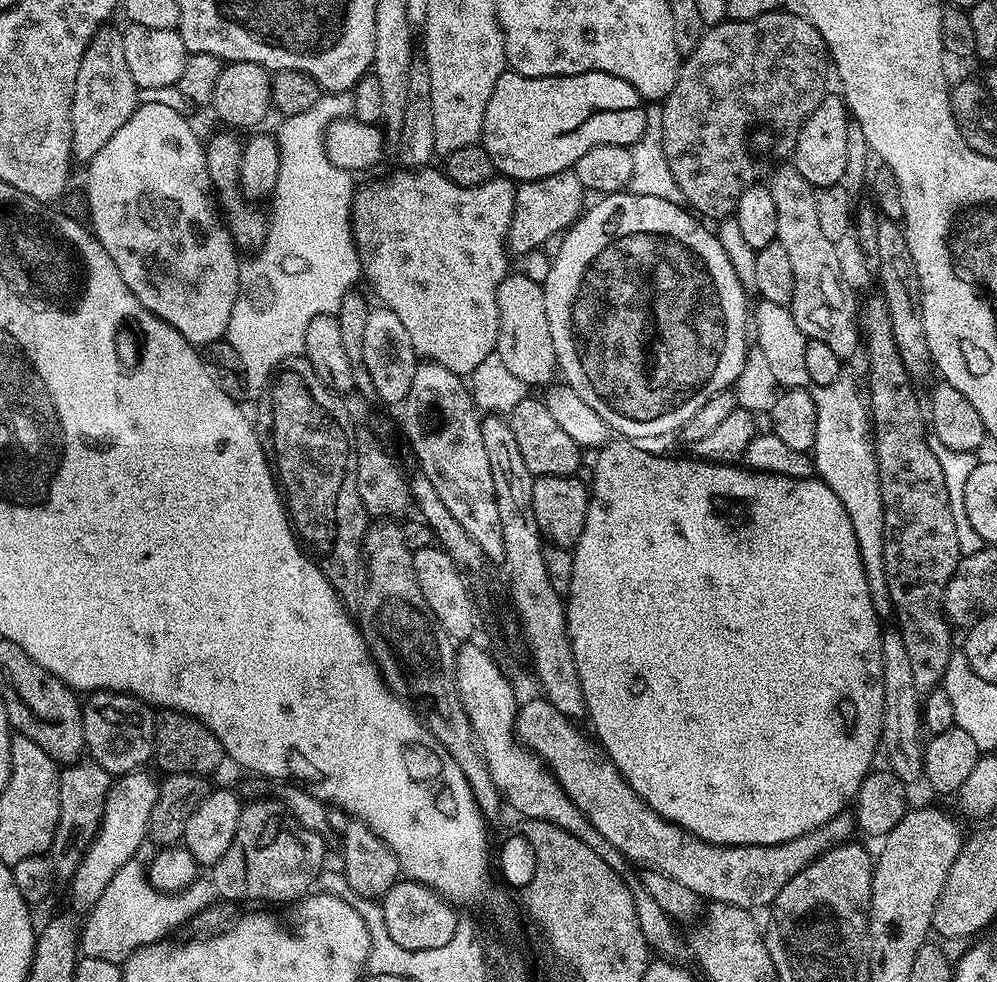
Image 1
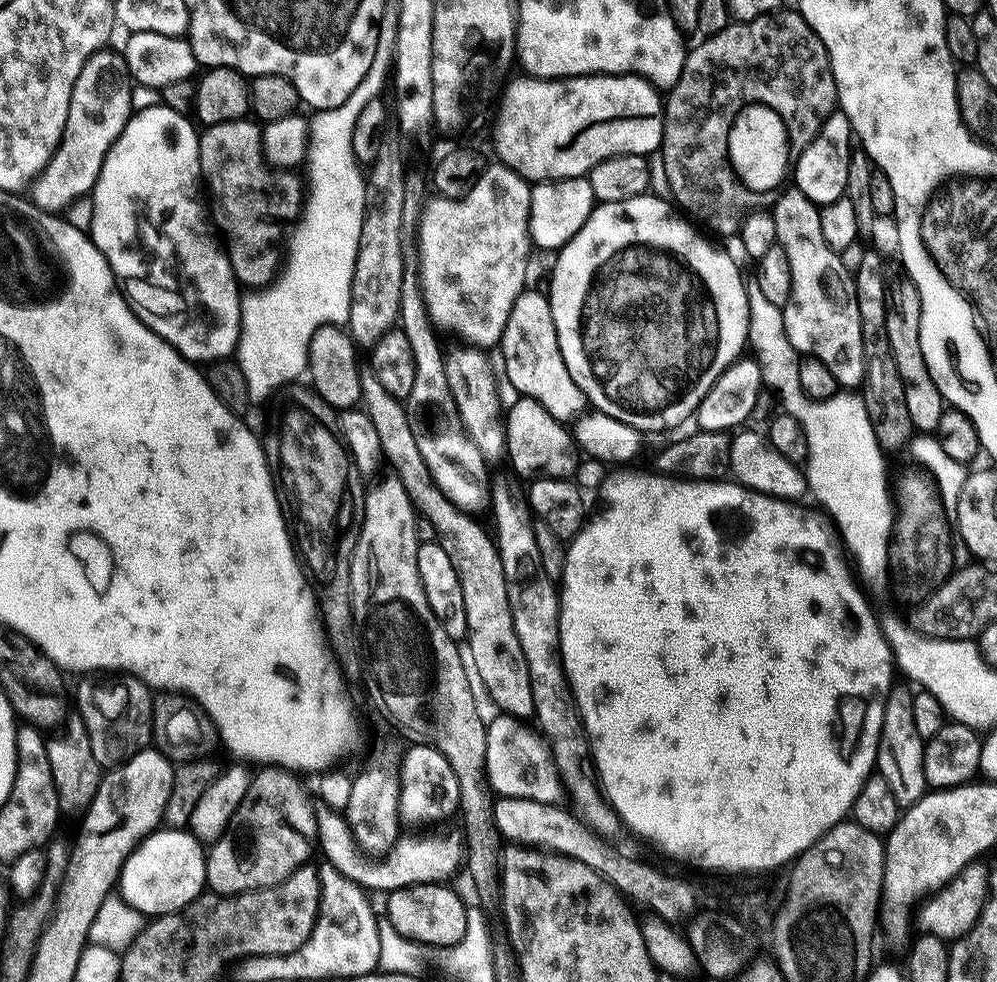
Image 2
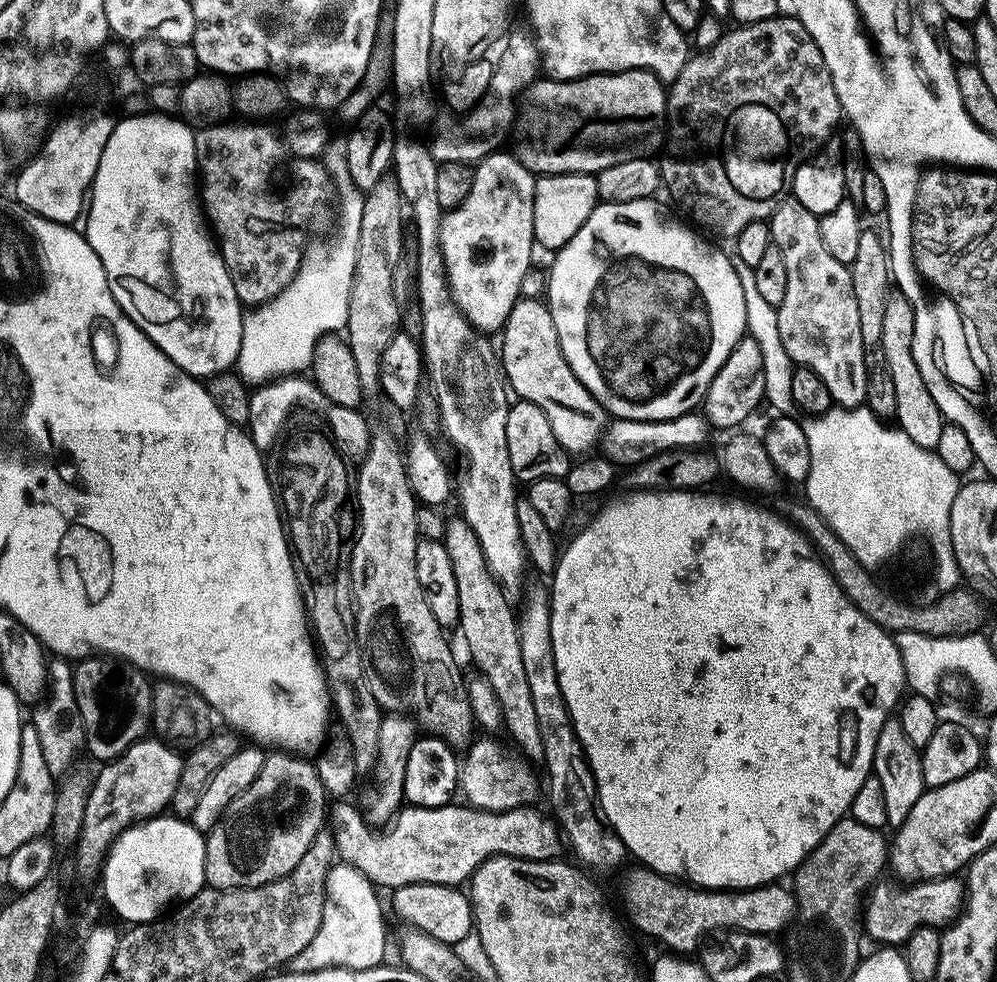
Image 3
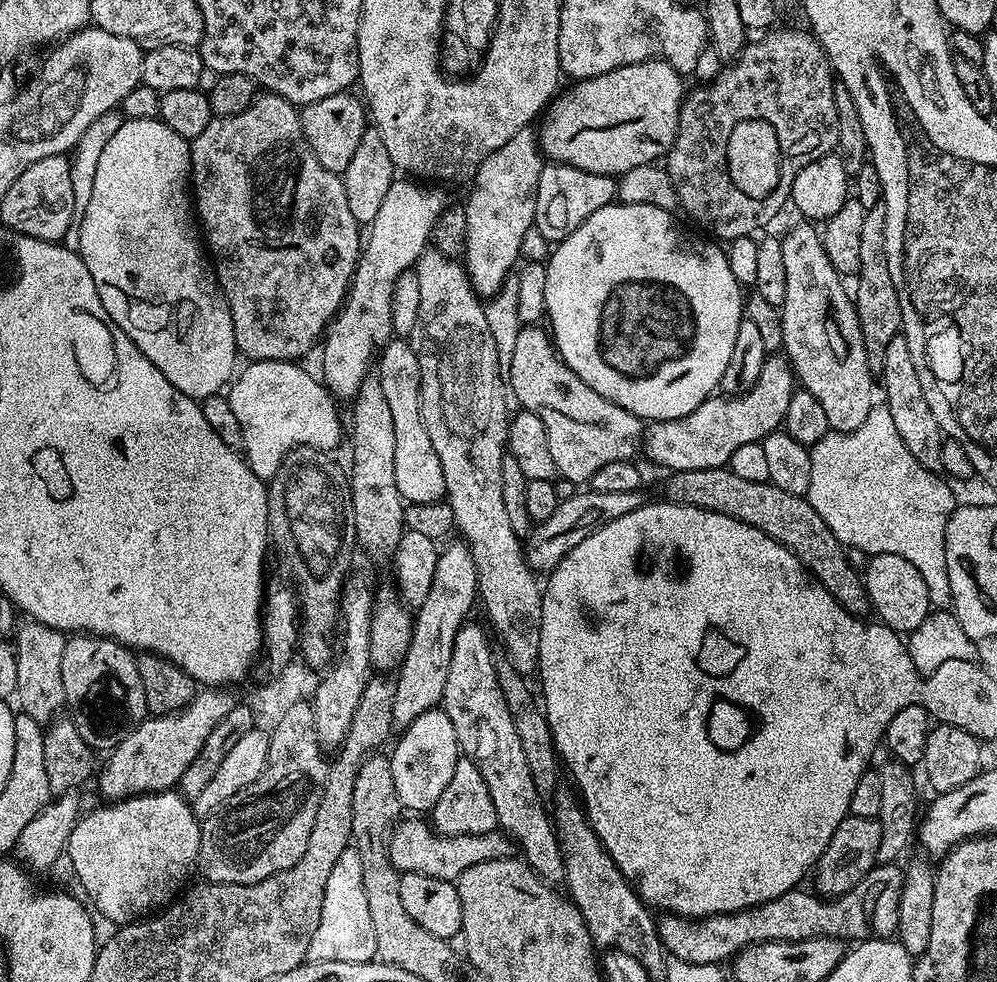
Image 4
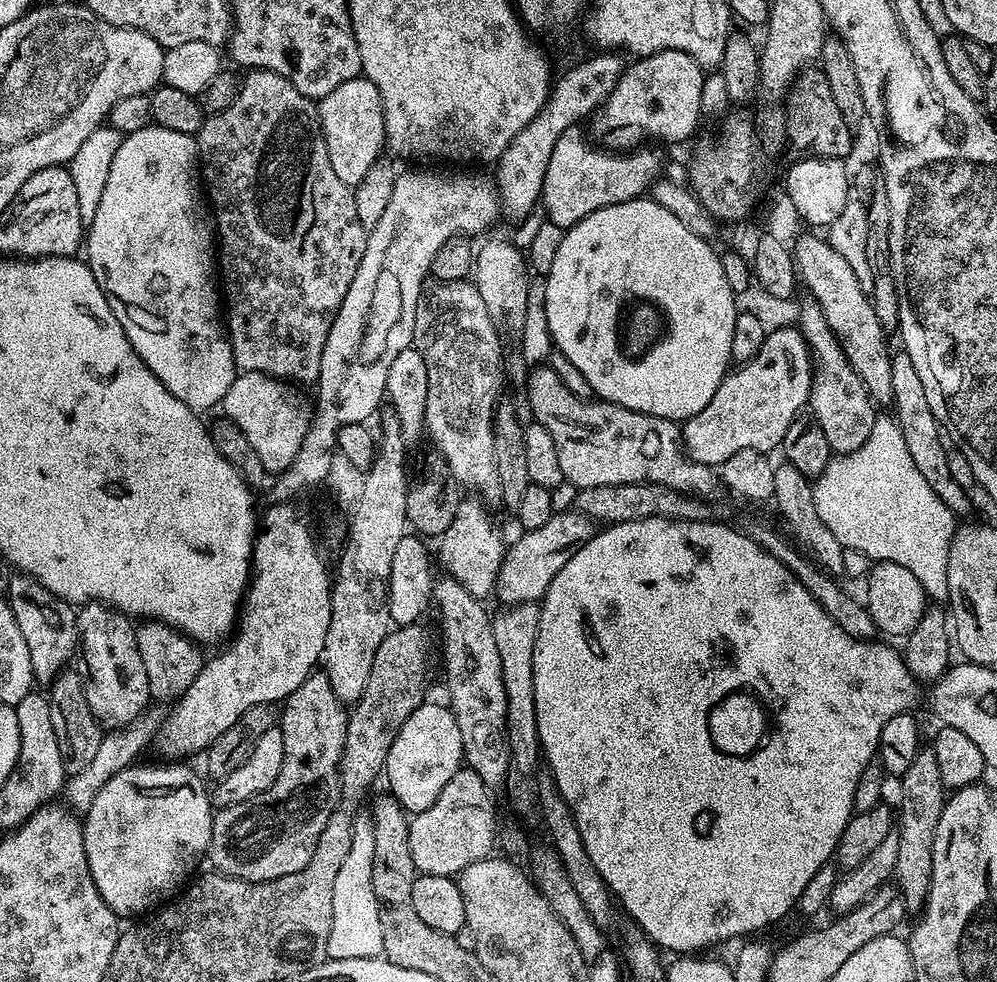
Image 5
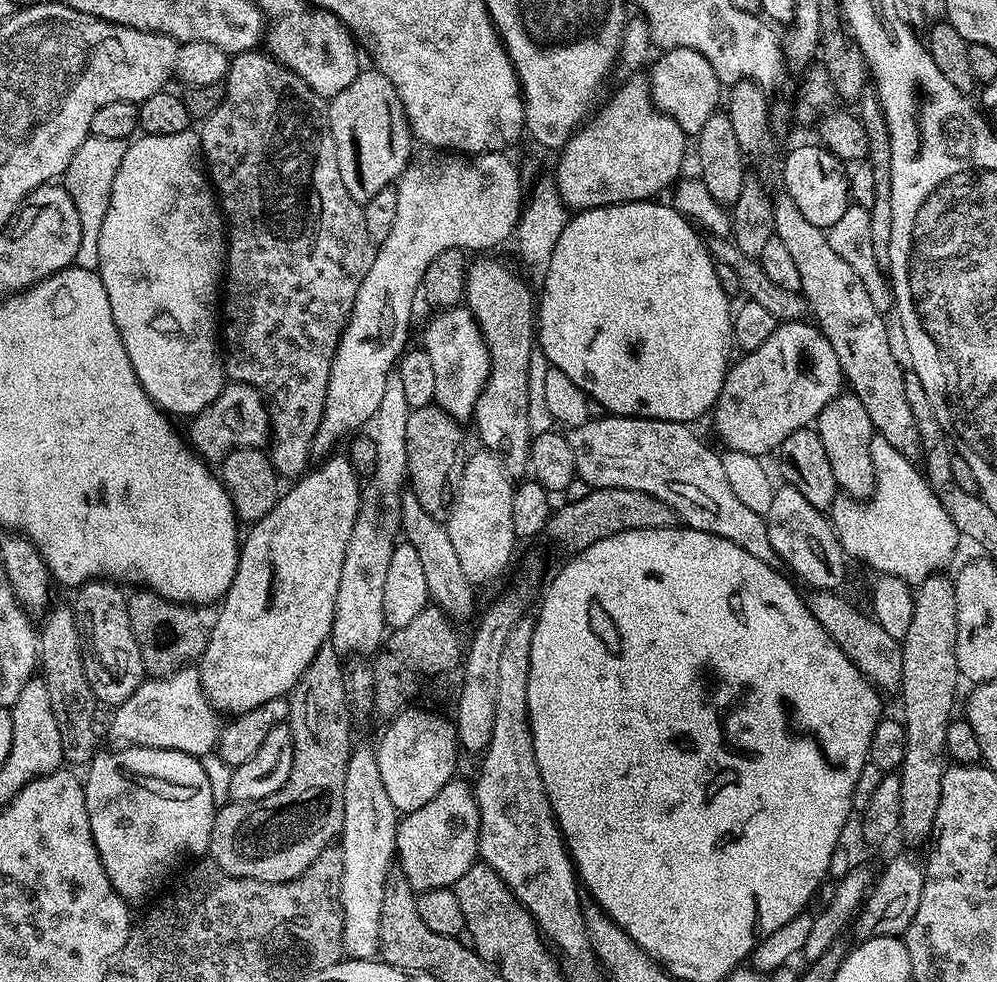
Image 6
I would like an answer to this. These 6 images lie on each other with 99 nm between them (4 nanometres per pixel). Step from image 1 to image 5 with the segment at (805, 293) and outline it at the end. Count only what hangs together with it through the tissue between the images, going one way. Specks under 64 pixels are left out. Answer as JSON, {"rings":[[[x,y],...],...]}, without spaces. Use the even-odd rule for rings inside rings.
{"rings":[[[815,302],[800,312],[798,321],[800,333],[806,338],[808,349],[812,351],[812,395],[810,397],[811,415],[818,418],[818,424],[826,434],[826,442],[830,442],[833,453],[843,454],[858,450],[866,438],[870,438],[870,430],[874,430],[874,422],[878,415],[877,405],[868,395],[862,378],[850,366],[838,338],[830,330],[822,310]]]}

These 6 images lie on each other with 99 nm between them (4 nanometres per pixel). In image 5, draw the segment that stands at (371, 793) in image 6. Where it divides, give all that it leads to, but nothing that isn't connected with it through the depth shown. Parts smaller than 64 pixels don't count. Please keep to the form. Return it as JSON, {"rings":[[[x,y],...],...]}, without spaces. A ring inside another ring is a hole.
{"rings":[[[360,814],[352,822],[354,838],[350,838],[350,854],[346,854],[346,862],[338,869],[338,879],[334,881],[334,918],[330,922],[330,942],[328,943],[328,959],[358,958],[370,960],[379,957],[384,951],[382,946],[382,918],[380,903],[374,894],[372,871],[374,870],[374,826],[371,815]]]}

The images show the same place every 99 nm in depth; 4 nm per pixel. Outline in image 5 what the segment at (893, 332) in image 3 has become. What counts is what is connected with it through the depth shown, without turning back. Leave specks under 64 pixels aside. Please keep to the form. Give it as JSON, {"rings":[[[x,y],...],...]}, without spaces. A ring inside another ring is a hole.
{"rings":[[[900,350],[892,356],[892,365],[890,366],[890,379],[894,385],[894,394],[892,395],[892,404],[894,419],[902,430],[902,438],[906,438],[906,450],[910,450],[910,458],[914,458],[914,466],[918,466],[918,474],[930,482],[930,490],[946,502],[946,506],[958,518],[964,518],[972,508],[972,500],[969,489],[958,486],[954,482],[954,477],[950,474],[949,466],[946,462],[949,449],[944,448],[945,437],[942,435],[942,429],[939,420],[934,418],[930,410],[930,402],[926,402],[926,390],[922,386],[922,378],[918,378],[918,370],[914,370],[914,362],[910,362],[908,353]]]}

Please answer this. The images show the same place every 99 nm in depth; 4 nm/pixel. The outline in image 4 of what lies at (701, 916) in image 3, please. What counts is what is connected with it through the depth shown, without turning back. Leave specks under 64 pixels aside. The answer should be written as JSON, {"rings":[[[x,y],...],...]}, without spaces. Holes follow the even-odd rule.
{"rings":[[[881,863],[868,872],[858,886],[835,898],[821,898],[811,891],[793,890],[776,900],[745,908],[743,912],[721,912],[719,916],[703,918],[664,914],[658,920],[660,937],[665,949],[682,962],[719,966],[724,964],[723,960],[731,961],[751,944],[771,940],[793,941],[816,937],[835,937],[843,942],[867,940],[873,935],[872,919],[876,916],[876,908],[891,907],[897,903],[897,881],[901,876],[901,869],[895,863]]]}

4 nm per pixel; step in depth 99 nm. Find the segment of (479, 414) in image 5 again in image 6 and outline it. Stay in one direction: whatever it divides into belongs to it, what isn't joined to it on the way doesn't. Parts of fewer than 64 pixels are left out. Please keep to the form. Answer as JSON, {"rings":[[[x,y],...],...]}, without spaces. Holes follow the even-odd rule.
{"rings":[[[466,306],[443,309],[432,322],[439,328],[428,328],[422,334],[421,347],[433,363],[434,402],[444,412],[461,422],[469,421],[478,396],[489,376],[489,350],[476,319]]]}

